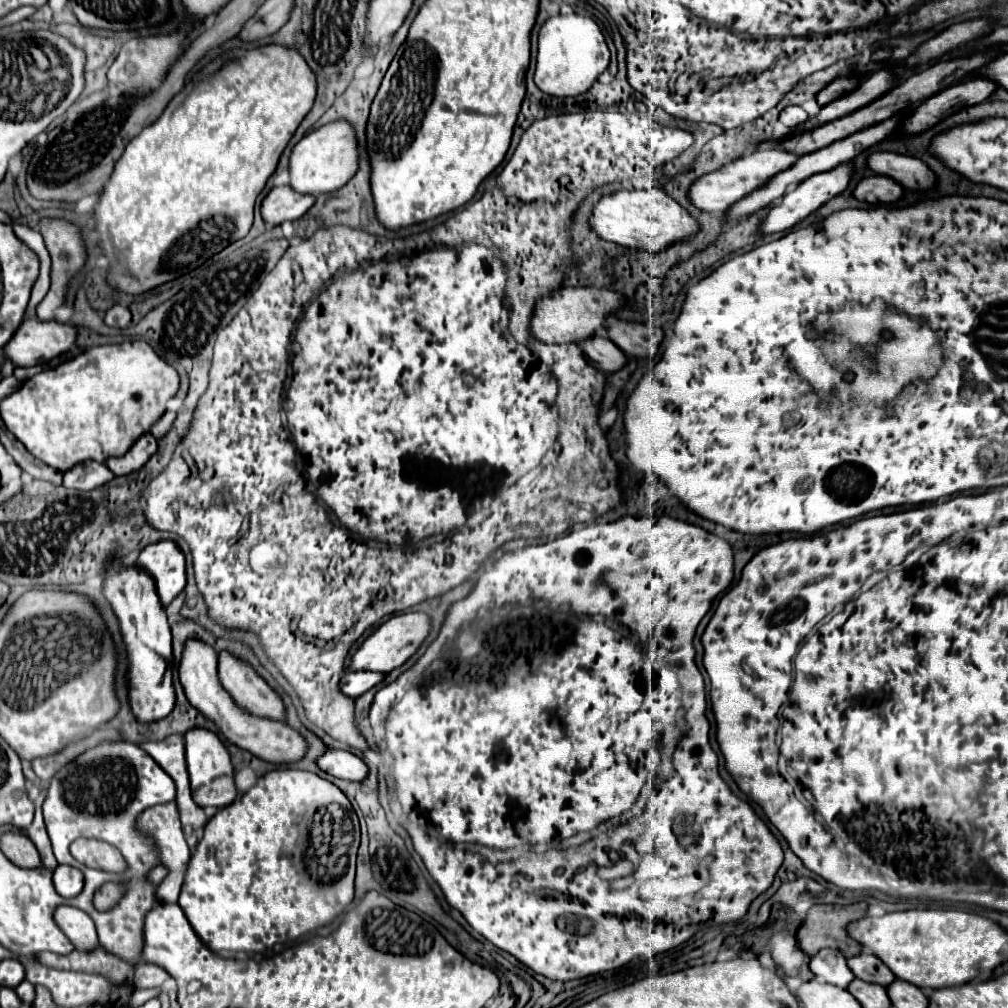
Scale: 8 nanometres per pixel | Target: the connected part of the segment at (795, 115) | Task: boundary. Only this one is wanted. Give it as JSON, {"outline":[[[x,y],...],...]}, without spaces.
{"outline":[[[789,105],[787,109],[783,109],[779,121],[781,121],[785,127],[793,129],[795,125],[807,121],[807,117],[809,117],[809,115],[807,115],[807,111],[805,111],[803,107],[799,107],[799,105]]]}

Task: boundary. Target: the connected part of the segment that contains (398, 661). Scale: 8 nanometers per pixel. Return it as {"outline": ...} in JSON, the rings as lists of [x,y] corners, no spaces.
{"outline":[[[413,611],[413,613],[401,613],[401,615],[393,615],[389,621],[385,621],[377,631],[373,631],[363,645],[357,649],[357,653],[351,657],[351,671],[377,671],[377,673],[389,673],[395,667],[403,665],[415,651],[417,647],[423,643],[423,639],[429,633],[429,617],[421,611]]]}

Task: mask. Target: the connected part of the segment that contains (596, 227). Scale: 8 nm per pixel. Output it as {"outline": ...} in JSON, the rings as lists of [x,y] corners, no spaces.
{"outline":[[[657,187],[633,189],[633,191],[623,189],[617,193],[603,195],[593,205],[587,223],[591,231],[605,241],[617,243],[621,247],[643,247],[653,255],[657,255],[661,249],[671,245],[673,241],[685,239],[697,229],[693,217]]]}

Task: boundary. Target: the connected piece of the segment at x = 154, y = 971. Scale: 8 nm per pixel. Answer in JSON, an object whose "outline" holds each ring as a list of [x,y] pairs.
{"outline":[[[139,963],[139,965],[135,967],[135,979],[133,979],[133,983],[135,983],[137,987],[161,987],[167,977],[169,977],[169,975],[167,975],[163,969],[159,969],[157,965]]]}

